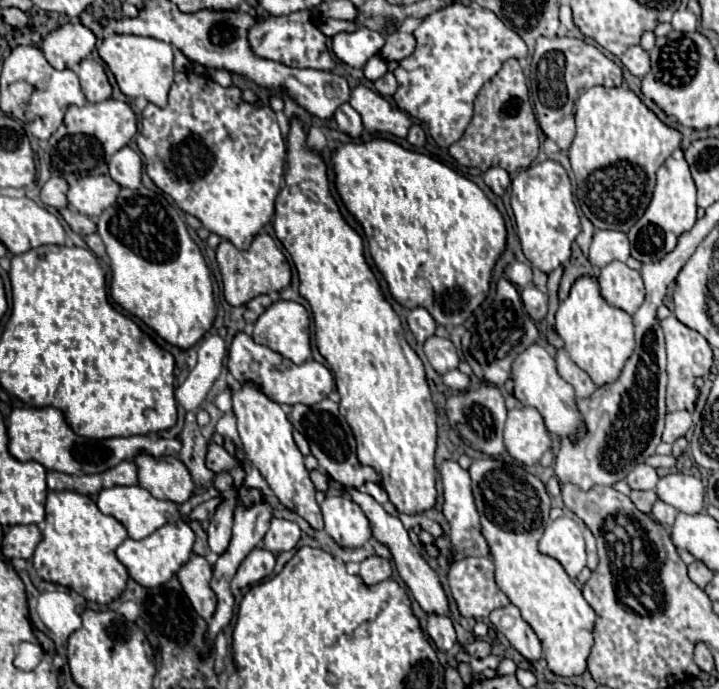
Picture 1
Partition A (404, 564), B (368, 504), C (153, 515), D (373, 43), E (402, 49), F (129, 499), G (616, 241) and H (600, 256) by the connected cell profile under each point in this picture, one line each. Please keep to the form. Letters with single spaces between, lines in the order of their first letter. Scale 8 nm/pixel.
A B
C F
D
E
G H

